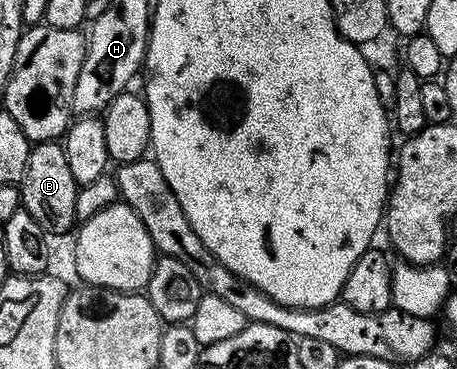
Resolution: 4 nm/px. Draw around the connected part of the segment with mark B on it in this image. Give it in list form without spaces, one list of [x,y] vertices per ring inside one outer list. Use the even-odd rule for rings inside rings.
[[[48,141],[32,146],[21,184],[21,207],[30,213],[33,221],[37,221],[37,225],[41,225],[48,236],[63,235],[71,226],[76,226],[75,210],[79,188],[79,183],[73,181],[69,161],[65,161],[62,142]]]

